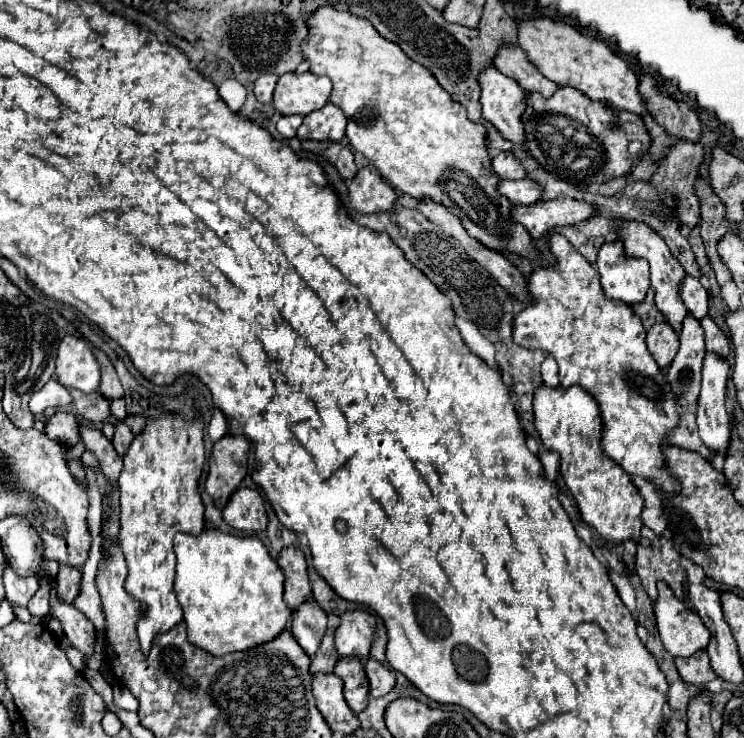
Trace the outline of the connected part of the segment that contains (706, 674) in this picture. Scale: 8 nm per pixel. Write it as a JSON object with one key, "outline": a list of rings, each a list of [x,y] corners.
{"outline":[[[696,651],[696,655],[692,655],[688,659],[674,659],[674,661],[676,661],[676,669],[680,671],[680,677],[686,683],[700,687],[700,685],[716,679],[706,651]]]}

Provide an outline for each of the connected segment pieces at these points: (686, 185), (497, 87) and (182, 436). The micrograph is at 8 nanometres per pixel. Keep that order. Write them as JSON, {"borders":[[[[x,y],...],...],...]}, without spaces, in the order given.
{"borders":[[[[678,141],[674,147],[670,147],[670,153],[666,155],[666,159],[658,165],[656,173],[652,175],[652,183],[654,185],[662,185],[662,191],[666,193],[674,193],[678,197],[678,211],[676,211],[676,219],[682,219],[684,225],[688,225],[690,229],[700,221],[700,199],[696,195],[696,179],[698,179],[698,171],[700,165],[704,163],[704,155],[706,149],[702,143],[688,143],[688,141]]],[[[494,63],[480,71],[478,83],[482,117],[490,121],[504,139],[524,143],[524,125],[520,117],[524,113],[526,91],[514,79],[502,75]]],[[[162,415],[156,421],[148,421],[146,429],[132,441],[128,453],[124,455],[124,469],[118,479],[120,487],[120,545],[128,565],[128,577],[124,583],[126,593],[130,593],[140,603],[140,619],[136,623],[138,639],[144,655],[152,649],[156,635],[176,627],[182,617],[182,607],[172,591],[176,555],[172,551],[172,539],[178,531],[198,535],[206,527],[204,503],[200,497],[200,479],[204,473],[206,453],[204,453],[204,425],[202,421],[186,421],[180,415]]]]}

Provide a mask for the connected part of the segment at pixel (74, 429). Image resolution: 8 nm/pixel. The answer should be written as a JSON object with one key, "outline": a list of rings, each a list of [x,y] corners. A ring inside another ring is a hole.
{"outline":[[[58,411],[46,423],[46,435],[66,445],[76,445],[80,441],[80,427],[72,413]]]}

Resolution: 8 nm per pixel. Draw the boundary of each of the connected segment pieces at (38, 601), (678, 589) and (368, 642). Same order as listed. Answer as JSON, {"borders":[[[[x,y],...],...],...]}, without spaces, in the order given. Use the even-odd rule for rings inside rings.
{"borders":[[[[40,583],[40,589],[38,589],[38,593],[30,599],[30,603],[28,603],[28,609],[30,609],[30,613],[34,615],[34,617],[44,617],[46,613],[48,613],[48,583]]],[[[672,541],[652,543],[650,547],[638,545],[636,573],[652,601],[656,601],[656,581],[668,583],[678,599],[684,599],[686,571],[680,567],[680,553]]],[[[346,611],[340,617],[334,643],[340,657],[366,659],[376,633],[376,617],[368,611]]]]}

